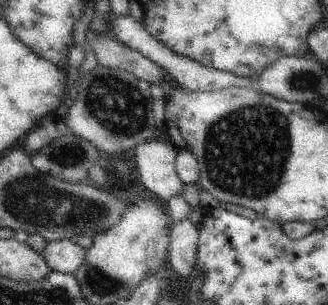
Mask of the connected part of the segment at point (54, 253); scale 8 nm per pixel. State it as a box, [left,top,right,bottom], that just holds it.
[41,240,86,272]

